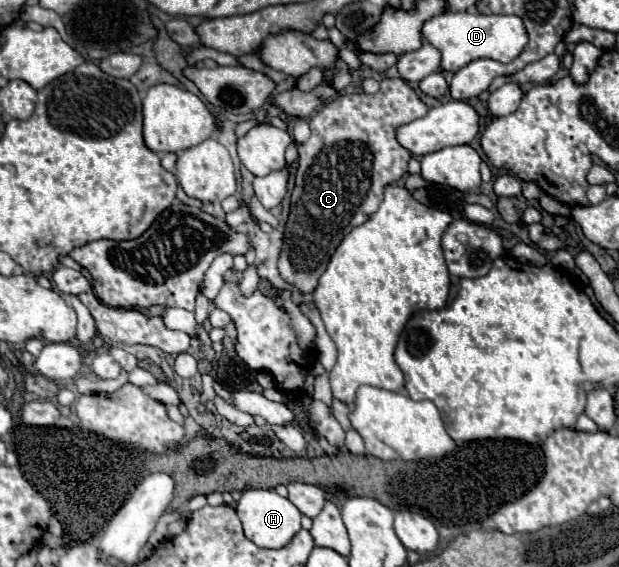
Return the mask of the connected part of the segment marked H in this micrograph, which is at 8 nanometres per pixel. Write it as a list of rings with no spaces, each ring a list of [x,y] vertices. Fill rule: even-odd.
[[[246,489],[236,505],[236,513],[244,525],[244,535],[266,549],[284,547],[300,531],[300,511],[286,499],[280,497],[274,489]]]

